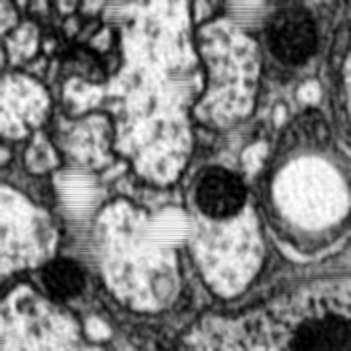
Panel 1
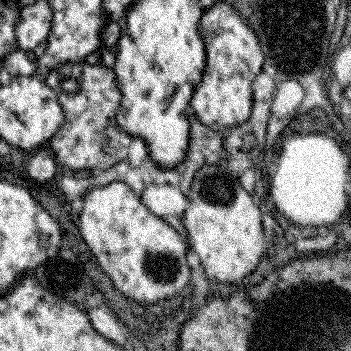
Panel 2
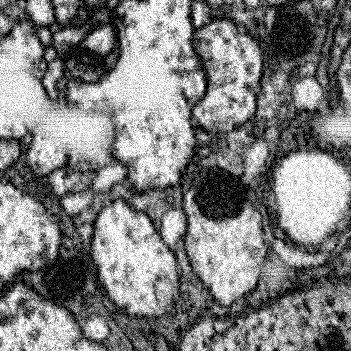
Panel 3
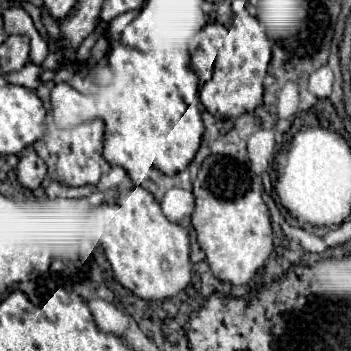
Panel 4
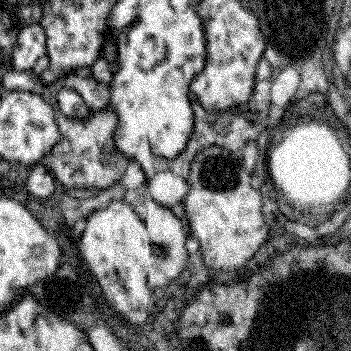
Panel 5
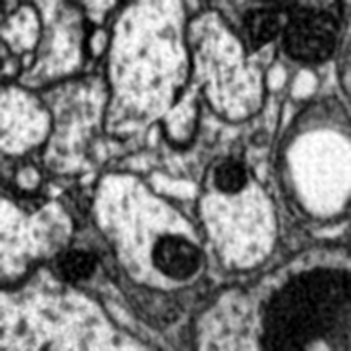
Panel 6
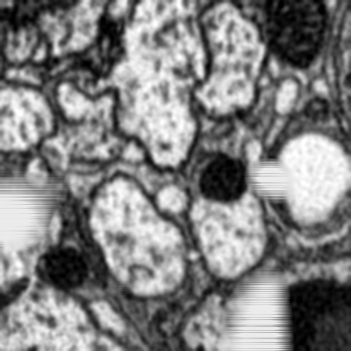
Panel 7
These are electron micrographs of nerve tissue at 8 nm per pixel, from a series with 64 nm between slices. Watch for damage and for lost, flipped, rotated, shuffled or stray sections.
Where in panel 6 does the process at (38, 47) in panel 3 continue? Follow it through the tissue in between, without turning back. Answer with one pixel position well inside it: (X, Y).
(22, 32)

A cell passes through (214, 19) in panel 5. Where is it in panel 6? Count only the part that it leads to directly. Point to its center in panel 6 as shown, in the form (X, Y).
(235, 88)

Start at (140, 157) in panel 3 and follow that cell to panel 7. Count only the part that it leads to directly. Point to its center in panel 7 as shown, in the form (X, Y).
(164, 58)

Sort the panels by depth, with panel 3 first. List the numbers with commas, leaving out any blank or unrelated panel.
3, 1, 4, 7, 5, 2, 6

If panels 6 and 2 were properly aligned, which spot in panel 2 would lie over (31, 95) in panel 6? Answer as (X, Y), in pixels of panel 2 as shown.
(44, 86)

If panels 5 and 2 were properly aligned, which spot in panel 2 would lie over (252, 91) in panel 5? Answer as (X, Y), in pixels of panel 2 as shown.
(252, 108)

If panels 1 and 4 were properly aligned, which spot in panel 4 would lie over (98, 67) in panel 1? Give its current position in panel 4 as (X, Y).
(90, 79)

